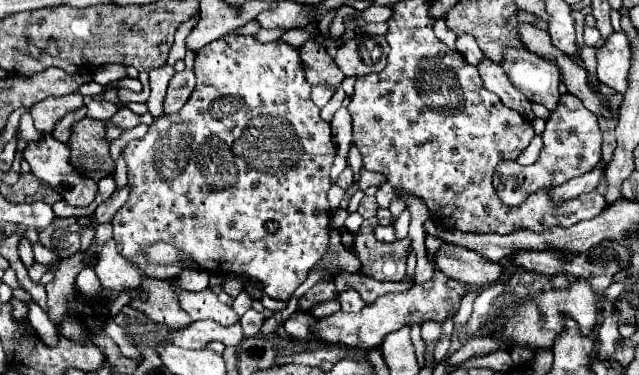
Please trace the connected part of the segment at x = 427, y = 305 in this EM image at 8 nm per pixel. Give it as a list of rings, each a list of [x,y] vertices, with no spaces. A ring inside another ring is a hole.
[[[436,270],[434,278],[428,280],[426,284],[414,284],[408,292],[400,292],[400,294],[386,294],[380,296],[376,302],[372,302],[370,306],[364,306],[360,312],[344,312],[338,310],[330,316],[318,318],[310,330],[312,334],[328,344],[342,344],[342,346],[362,346],[362,348],[372,348],[378,346],[386,334],[398,330],[404,324],[412,324],[412,322],[424,322],[424,320],[438,320],[442,322],[448,316],[450,308],[458,308],[458,300],[460,296],[466,292],[466,284],[456,282],[446,278],[442,272]]]

